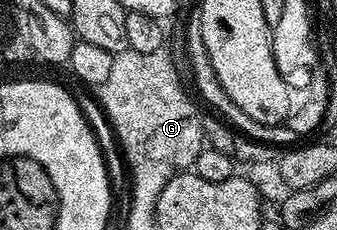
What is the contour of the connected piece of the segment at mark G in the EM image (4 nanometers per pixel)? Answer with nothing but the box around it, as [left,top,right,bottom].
[97,50,205,170]

